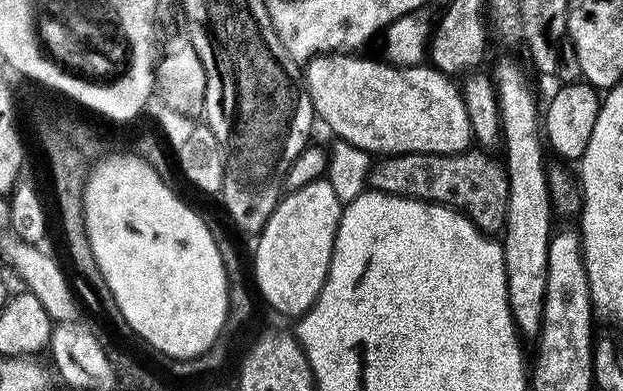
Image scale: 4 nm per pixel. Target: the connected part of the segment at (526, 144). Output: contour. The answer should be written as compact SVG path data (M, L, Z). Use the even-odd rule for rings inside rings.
M501 59L491 70L491 77L497 93L501 142L505 150L503 167L508 178L508 206L505 207L505 226L501 234L504 269L507 270L507 302L518 333L525 338L536 338L541 332L543 320L543 302L547 294L547 250L553 230L553 203L549 195L548 173L543 166L545 152L539 106L537 108L531 86L515 61Z

